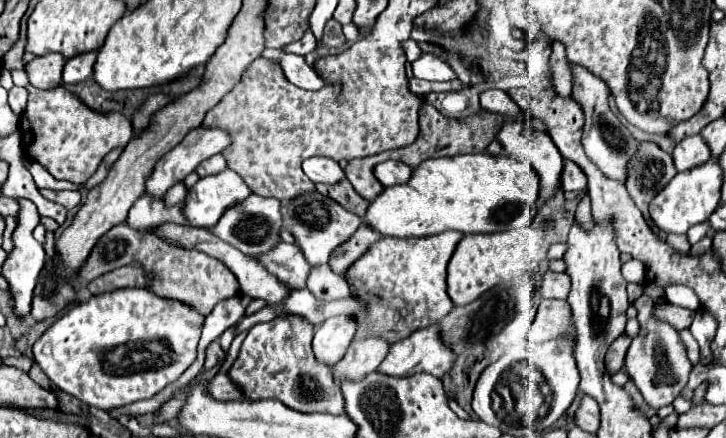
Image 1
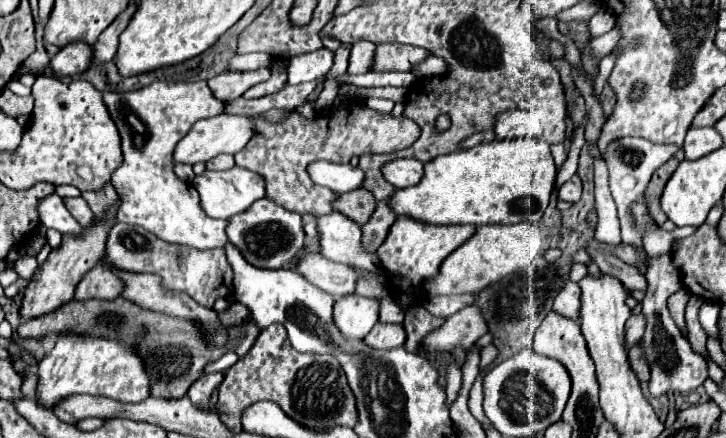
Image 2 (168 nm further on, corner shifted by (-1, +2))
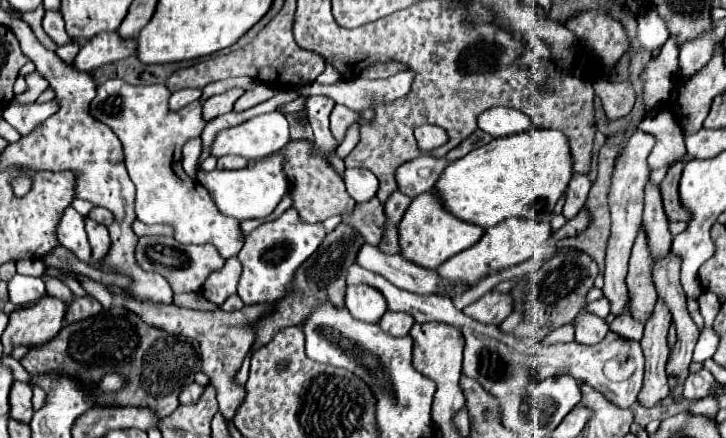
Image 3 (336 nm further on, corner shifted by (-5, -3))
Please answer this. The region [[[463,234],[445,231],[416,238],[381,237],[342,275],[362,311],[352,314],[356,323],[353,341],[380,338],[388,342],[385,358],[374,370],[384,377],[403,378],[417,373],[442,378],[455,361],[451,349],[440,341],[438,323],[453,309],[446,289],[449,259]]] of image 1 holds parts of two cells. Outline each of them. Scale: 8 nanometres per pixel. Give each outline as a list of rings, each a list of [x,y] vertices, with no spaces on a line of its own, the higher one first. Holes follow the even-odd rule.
[[[445,231],[433,236],[416,238],[381,237],[378,242],[349,266],[342,275],[350,288],[350,296],[356,298],[362,311],[352,314],[356,323],[353,341],[363,341],[365,338],[380,338],[389,345],[403,341],[416,330],[422,330],[438,325],[453,309],[453,301],[446,289],[449,259],[463,234],[456,231]]]
[[[436,325],[416,330],[403,341],[389,345],[387,355],[374,372],[391,378],[403,378],[417,373],[427,373],[440,379],[445,375],[445,372],[450,370],[454,361],[455,355],[451,349],[444,345],[443,341],[440,341],[440,328]]]

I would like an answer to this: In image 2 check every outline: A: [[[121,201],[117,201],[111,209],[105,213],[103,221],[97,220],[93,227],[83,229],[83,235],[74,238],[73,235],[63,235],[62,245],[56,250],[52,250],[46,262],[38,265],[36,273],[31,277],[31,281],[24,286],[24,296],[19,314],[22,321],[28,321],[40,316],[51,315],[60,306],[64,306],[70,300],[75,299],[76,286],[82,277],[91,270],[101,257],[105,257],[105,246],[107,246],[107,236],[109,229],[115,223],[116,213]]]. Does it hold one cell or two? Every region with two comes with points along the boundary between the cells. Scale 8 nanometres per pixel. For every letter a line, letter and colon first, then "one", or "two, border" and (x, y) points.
A: one

